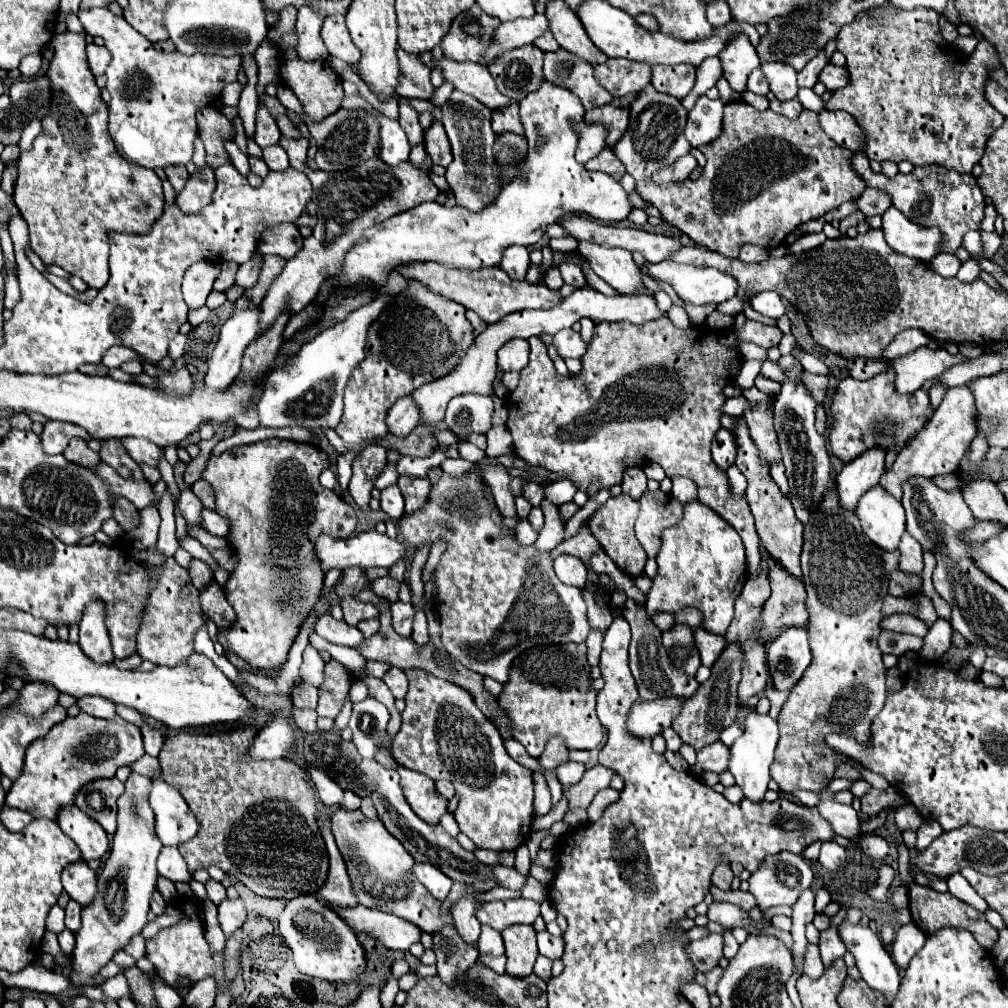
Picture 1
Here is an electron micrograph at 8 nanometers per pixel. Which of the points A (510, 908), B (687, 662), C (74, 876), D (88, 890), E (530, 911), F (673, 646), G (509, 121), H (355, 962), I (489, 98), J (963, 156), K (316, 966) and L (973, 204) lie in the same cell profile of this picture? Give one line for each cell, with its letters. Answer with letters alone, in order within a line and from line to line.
A E
B F
C D
G
H K
I
J
L

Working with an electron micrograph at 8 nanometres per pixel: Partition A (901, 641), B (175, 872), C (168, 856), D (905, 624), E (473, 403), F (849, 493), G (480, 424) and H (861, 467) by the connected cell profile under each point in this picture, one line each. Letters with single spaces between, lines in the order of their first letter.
A
B C
D
E G
F H

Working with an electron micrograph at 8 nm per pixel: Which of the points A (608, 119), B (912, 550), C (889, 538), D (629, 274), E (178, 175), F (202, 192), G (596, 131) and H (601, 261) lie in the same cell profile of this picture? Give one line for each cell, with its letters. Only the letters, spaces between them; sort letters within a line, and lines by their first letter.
A
B
C
D H
E
F
G

